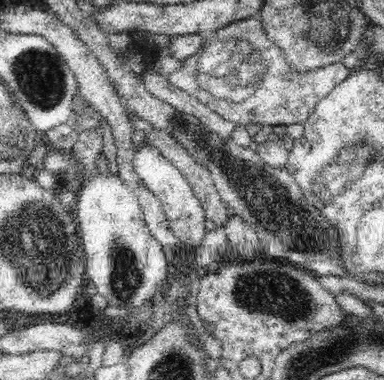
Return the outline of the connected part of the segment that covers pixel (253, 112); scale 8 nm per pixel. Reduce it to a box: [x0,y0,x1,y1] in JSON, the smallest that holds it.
[168,18,350,125]

